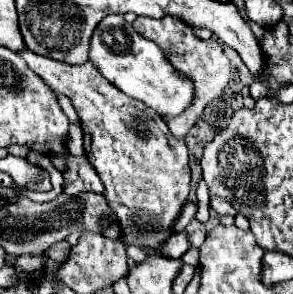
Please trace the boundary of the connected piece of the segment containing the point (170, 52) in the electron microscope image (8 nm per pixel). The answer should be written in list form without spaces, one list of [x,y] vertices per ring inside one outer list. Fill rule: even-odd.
[[[137,16],[137,20],[133,22],[133,28],[143,34],[145,38],[153,40],[155,44],[159,44],[159,48],[167,54],[169,62],[177,68],[183,70],[183,74],[187,74],[193,82],[195,82],[195,106],[191,106],[191,110],[187,110],[187,114],[181,114],[179,118],[165,118],[165,124],[169,126],[171,134],[175,138],[185,138],[185,134],[191,130],[191,126],[195,124],[197,116],[205,110],[205,106],[215,100],[217,96],[221,96],[229,84],[229,76],[231,76],[231,62],[223,52],[223,44],[215,38],[209,40],[199,40],[193,34],[193,28],[187,26],[185,22],[179,22],[177,18],[149,18],[149,16]]]

